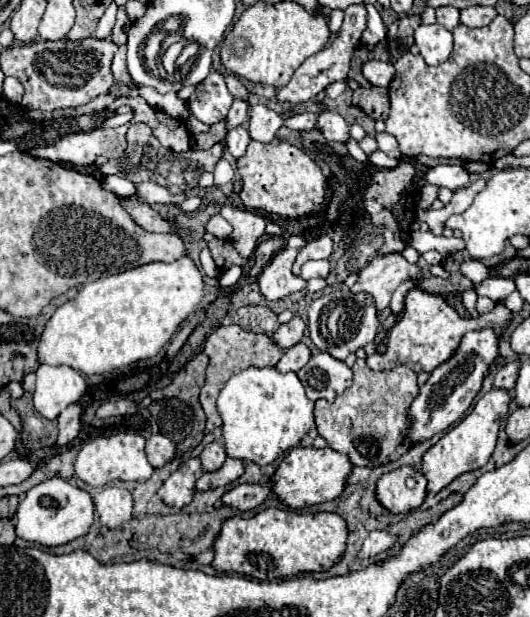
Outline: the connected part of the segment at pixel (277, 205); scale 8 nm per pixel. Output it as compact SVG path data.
M251 139L245 155L237 159L237 171L243 179L241 201L247 209L261 209L285 219L321 213L327 209L327 201L331 197L329 183L317 163L295 145L289 145L285 141L273 145Z

